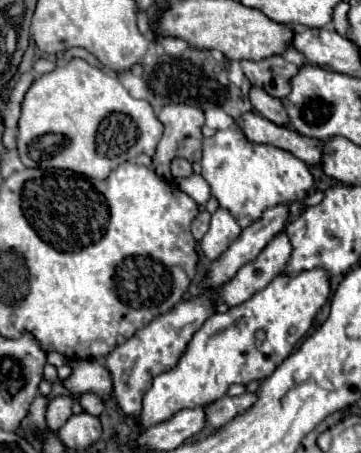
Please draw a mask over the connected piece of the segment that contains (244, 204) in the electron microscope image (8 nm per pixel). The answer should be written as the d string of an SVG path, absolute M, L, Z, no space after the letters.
M238 123L202 141L200 163L202 177L210 185L212 197L218 199L220 207L232 213L240 227L258 221L268 207L302 201L314 191L314 177L306 163L300 163L300 159L284 149L248 141Z

